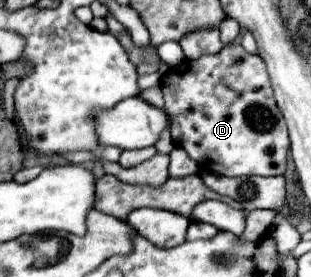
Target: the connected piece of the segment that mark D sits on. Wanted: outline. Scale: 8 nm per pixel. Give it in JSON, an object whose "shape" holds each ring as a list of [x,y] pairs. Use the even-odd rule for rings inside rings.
{"shape":[[[240,44],[224,46],[218,54],[208,54],[198,60],[186,60],[182,62],[182,66],[170,70],[162,78],[162,92],[166,100],[164,110],[170,114],[172,120],[172,142],[182,146],[202,170],[226,176],[268,176],[266,172],[286,172],[290,138],[282,112],[274,102],[270,78],[260,56],[248,54]]]}

